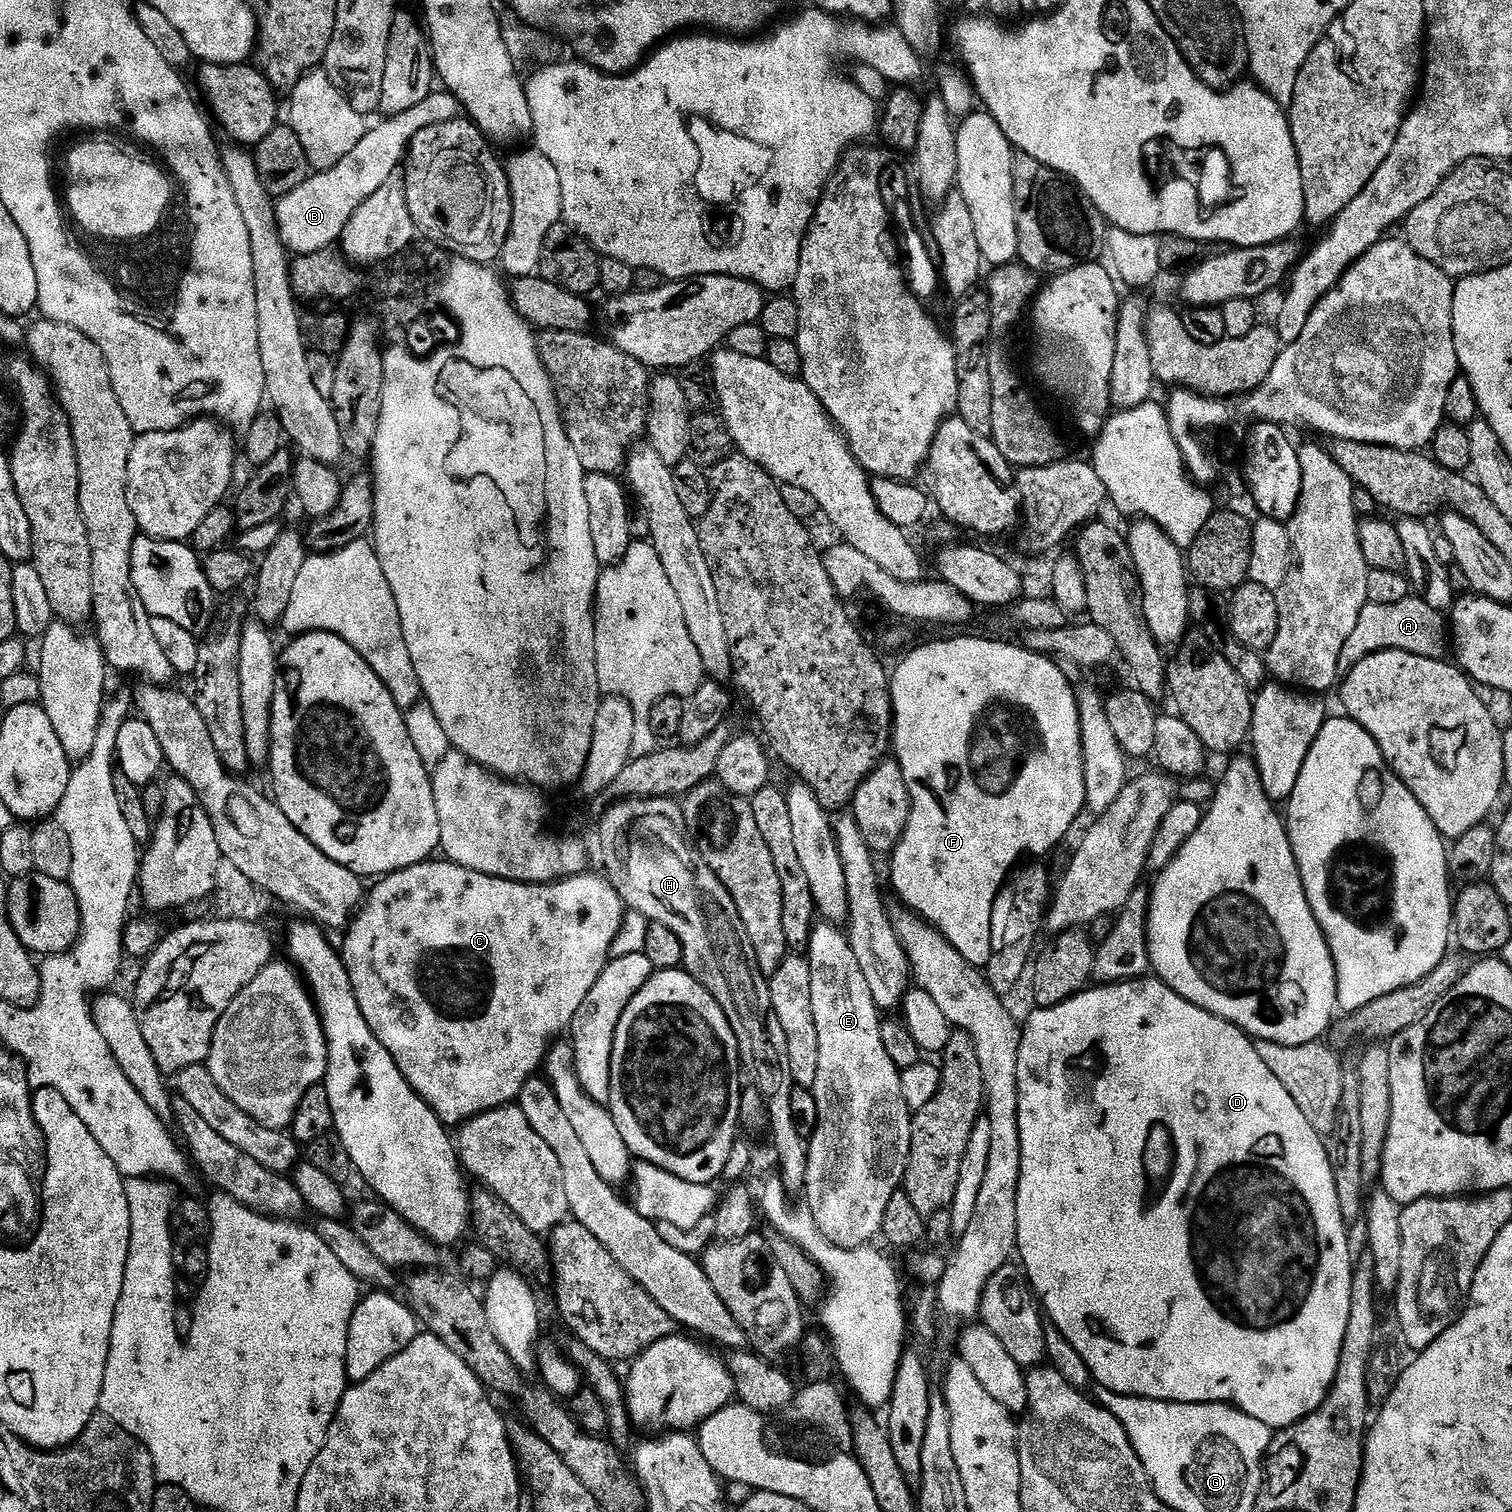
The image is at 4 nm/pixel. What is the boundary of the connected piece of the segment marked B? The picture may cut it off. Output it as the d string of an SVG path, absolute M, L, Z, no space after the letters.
M447 90L439 91L429 91L428 96L418 102L418 106L410 106L410 110L402 114L381 119L381 124L373 128L371 125L358 146L354 146L354 150L350 150L342 162L332 168L313 171L308 180L302 182L302 186L275 201L276 229L289 253L301 256L331 249L344 232L350 214L354 214L354 210L358 210L358 206L370 198L374 190L389 183L395 177L392 176L395 172L397 175L414 134L426 126L450 122L461 115L459 102Z

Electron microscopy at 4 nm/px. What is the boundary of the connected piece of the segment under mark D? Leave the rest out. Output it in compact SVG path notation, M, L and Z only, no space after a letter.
M1141 978L1125 980L1123 984L1105 984L1092 986L1077 996L1071 996L1061 1004L1055 1004L1051 1010L1040 1010L1020 1034L1018 1046L1018 1068L1016 1070L1016 1094L1018 1096L1018 1134L1020 1135L1020 1177L1016 1186L1016 1247L1020 1252L1019 1263L1026 1277L1027 1287L1038 1301L1047 1323L1054 1325L1062 1338L1078 1352L1078 1358L1086 1362L1088 1375L1097 1380L1100 1388L1117 1392L1123 1396L1137 1396L1143 1400L1173 1400L1179 1404L1230 1404L1240 1408L1250 1418L1258 1418L1267 1428L1279 1430L1297 1424L1306 1418L1328 1396L1338 1370L1338 1362L1342 1354L1342 1342L1346 1338L1346 1322L1350 1322L1350 1298L1352 1297L1352 1269L1354 1255L1348 1249L1349 1229L1345 1227L1342 1210L1339 1209L1338 1193L1335 1189L1329 1151L1325 1141L1306 1122L1302 1110L1290 1098L1286 1086L1274 1078L1272 1071L1258 1058L1253 1041L1248 1033L1235 1028L1230 1022L1202 1010L1182 998L1170 986L1166 986L1159 978Z

